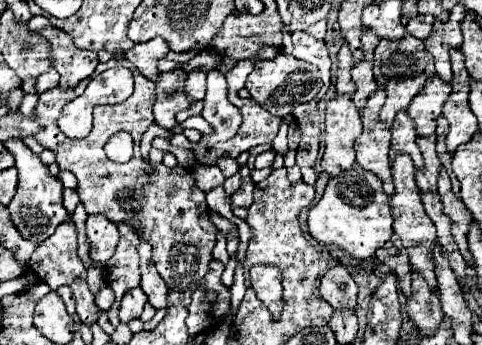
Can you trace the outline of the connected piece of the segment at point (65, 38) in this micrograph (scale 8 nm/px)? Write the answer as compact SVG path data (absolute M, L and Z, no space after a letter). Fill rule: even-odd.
M33 16L27 28L35 34L45 36L45 40L51 44L51 62L61 76L59 84L63 88L71 88L95 72L95 66L99 64L97 52L79 50L71 42L71 36L63 34L63 30L55 30L45 16Z

